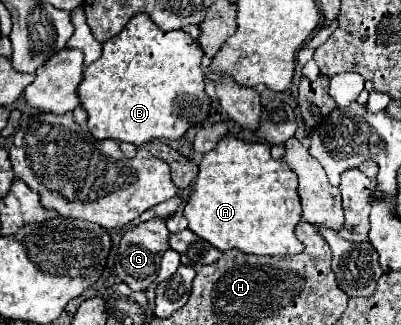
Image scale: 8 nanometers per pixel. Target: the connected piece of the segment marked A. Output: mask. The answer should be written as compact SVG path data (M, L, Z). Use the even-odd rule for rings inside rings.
M224 135L216 147L202 155L198 165L198 175L190 185L190 197L184 207L184 217L188 219L188 229L208 241L212 247L220 251L240 249L252 255L296 255L304 247L294 235L294 227L302 219L300 199L296 193L298 177L294 171L270 157L268 143L244 143L232 135Z

